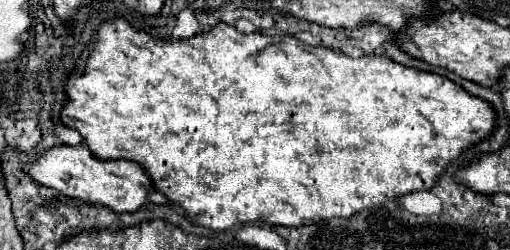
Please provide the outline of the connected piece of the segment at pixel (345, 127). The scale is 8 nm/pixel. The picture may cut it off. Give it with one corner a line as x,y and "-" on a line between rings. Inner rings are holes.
116,17
116,19
104,21
100,25
96,39
94,39
94,49
90,51
90,57
86,59
84,69
66,79
66,105
60,111
60,121
66,127
76,129
82,135
86,147
84,145
76,145
76,147
56,145
52,149
48,149
40,159
36,159
36,163
24,165
24,171
36,183
52,187
60,195
66,195
70,199
82,199
90,205
100,203
116,213
138,211
148,201
148,193
154,191
154,187
156,187
170,201
182,205
184,217
188,221
192,221
196,225
210,227
210,229
230,229
238,223
240,225
266,223
266,225
300,227
304,223
312,223
314,219
350,217
350,215
358,213
360,209
378,207
386,199
398,199
400,195
406,195
412,191
432,189
434,183
438,181
440,171
444,171
450,165
450,161
454,161
466,147
478,143
480,139
484,139
492,133
494,109
486,101
468,95
460,85
452,83
446,77
418,71
412,67
404,67
400,63
394,63
388,57
364,55
364,57
352,59
348,55
336,53
326,47
306,45
306,43
294,39
292,35
262,35
262,33
246,35
226,23
218,23
210,31
202,31
190,39
168,41
168,39
152,37
144,29
138,29
138,27
130,25
126,19

